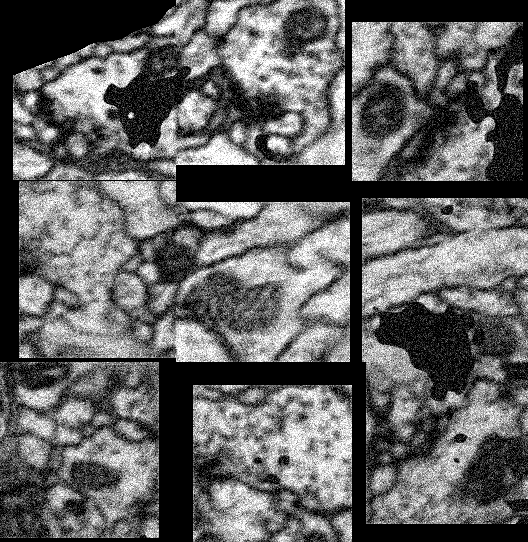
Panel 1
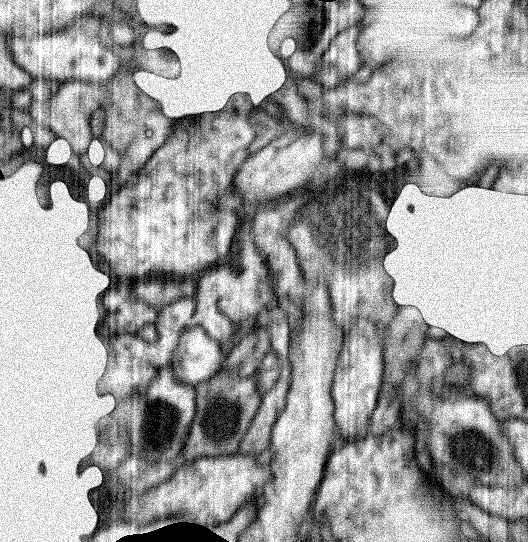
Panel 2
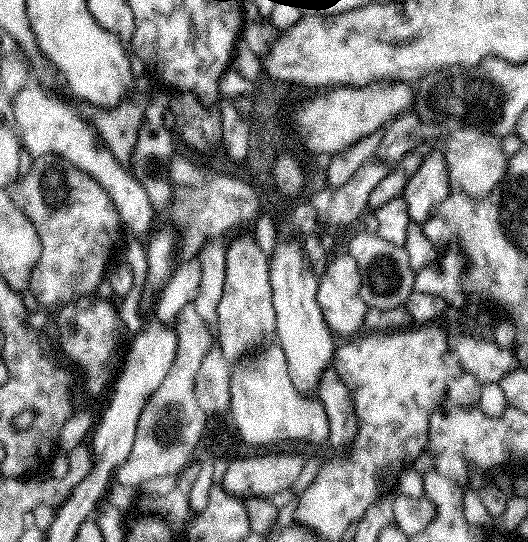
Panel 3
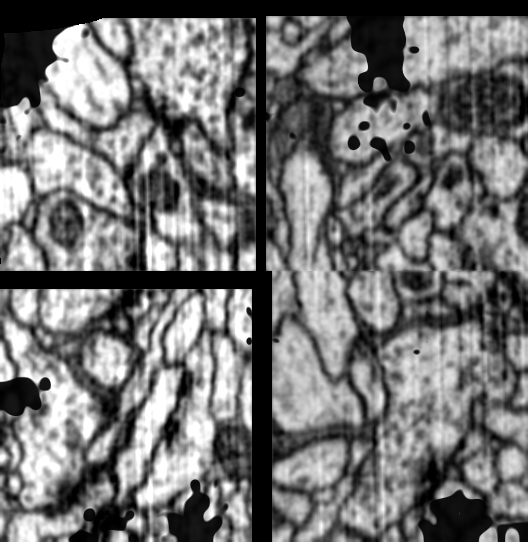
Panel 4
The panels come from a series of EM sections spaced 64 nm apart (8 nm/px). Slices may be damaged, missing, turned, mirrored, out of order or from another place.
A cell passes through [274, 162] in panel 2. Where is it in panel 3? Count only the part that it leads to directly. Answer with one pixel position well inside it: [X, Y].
[256, 477]

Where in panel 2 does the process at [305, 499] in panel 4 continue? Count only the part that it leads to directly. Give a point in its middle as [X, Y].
[362, 132]

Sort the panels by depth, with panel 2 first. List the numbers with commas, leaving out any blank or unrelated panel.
2, 1, 4, 3

